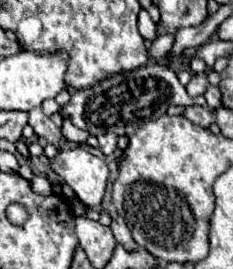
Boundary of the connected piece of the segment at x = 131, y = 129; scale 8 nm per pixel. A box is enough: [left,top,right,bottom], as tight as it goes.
[61,61,193,137]

